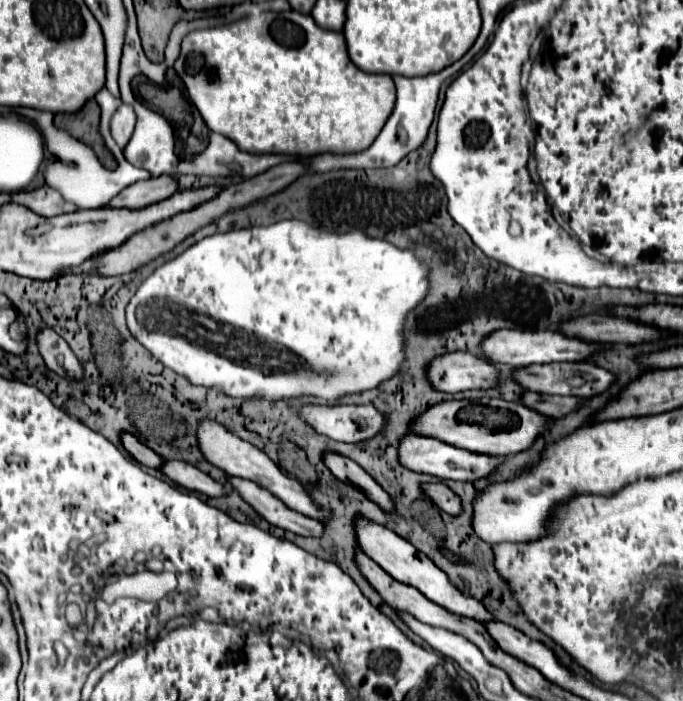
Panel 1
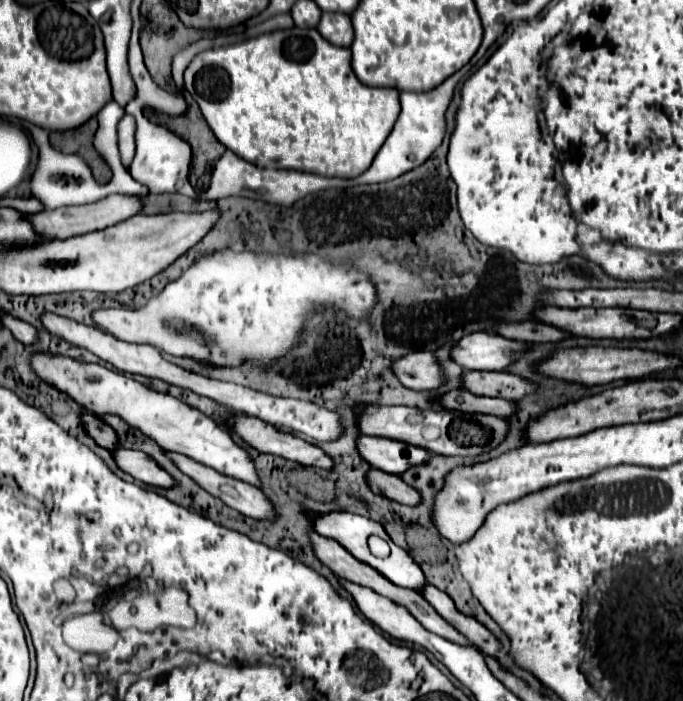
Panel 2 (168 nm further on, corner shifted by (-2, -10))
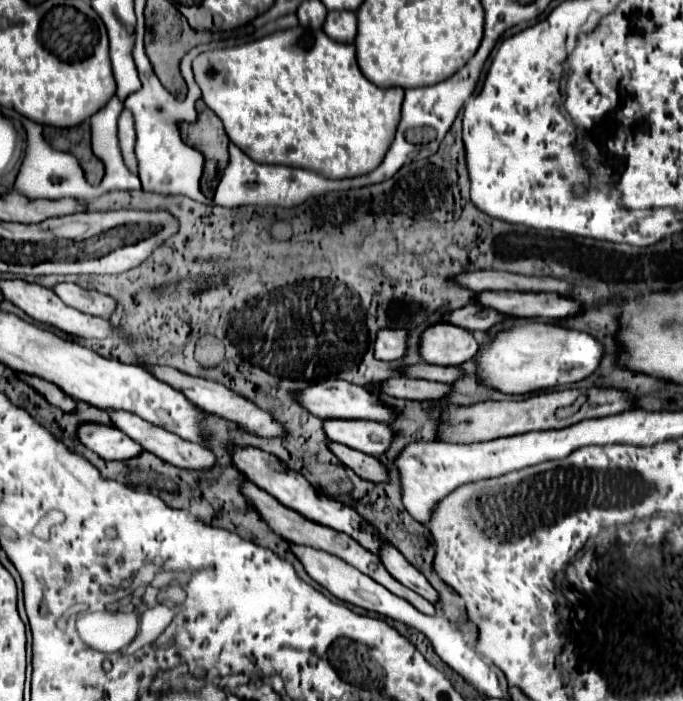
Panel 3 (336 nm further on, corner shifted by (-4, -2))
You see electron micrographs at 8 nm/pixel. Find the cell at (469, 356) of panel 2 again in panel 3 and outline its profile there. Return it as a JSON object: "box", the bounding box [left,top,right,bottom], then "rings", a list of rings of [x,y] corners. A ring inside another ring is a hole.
{"box":[420,324,480,366],"rings":[[[436,324],[422,334],[420,354],[424,362],[438,366],[458,366],[472,360],[480,350],[480,340],[474,332],[452,326]]]}

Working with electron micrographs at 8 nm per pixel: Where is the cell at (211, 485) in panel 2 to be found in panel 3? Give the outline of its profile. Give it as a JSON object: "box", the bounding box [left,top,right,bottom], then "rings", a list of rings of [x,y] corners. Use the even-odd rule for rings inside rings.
{"box":[108,412,216,470],"rings":[[[108,412],[108,414],[112,416],[112,422],[118,430],[124,430],[146,452],[156,454],[158,458],[170,462],[172,466],[186,470],[212,470],[216,466],[216,456],[200,444],[188,444],[186,440],[180,440],[180,436],[160,426],[148,424],[128,412],[116,414]]]}

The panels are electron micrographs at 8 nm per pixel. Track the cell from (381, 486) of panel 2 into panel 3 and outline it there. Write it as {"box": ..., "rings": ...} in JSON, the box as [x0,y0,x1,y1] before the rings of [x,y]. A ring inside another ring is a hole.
{"box":[330,442,390,484],"rings":[[[332,442],[330,448],[338,456],[338,460],[342,460],[342,464],[352,468],[360,478],[370,480],[374,484],[390,480],[386,466],[378,458],[368,456],[364,452],[358,452],[358,450],[352,450],[352,448],[344,446],[344,444],[336,444],[336,442]]]}

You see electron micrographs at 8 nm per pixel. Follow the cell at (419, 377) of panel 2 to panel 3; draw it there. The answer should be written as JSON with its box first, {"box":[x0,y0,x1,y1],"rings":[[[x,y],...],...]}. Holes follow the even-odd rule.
{"box":[376,330,408,362],"rings":[[[384,330],[380,332],[380,336],[376,338],[376,358],[384,360],[384,362],[394,362],[406,356],[406,348],[408,348],[408,334],[404,330]]]}

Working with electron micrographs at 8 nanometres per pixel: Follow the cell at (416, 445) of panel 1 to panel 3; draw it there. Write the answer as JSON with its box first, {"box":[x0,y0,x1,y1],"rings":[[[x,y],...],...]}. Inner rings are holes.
{"box":[324,420,394,456],"rings":[[[324,420],[324,430],[332,442],[372,456],[386,454],[394,442],[394,432],[388,424],[370,420]]]}

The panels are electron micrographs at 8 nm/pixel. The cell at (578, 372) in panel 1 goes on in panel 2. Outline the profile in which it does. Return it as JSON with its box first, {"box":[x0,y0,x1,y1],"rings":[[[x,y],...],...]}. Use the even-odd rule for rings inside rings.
{"box":[462,372,534,400],"rings":[[[466,372],[462,388],[478,396],[520,400],[534,390],[534,384],[506,372]]]}

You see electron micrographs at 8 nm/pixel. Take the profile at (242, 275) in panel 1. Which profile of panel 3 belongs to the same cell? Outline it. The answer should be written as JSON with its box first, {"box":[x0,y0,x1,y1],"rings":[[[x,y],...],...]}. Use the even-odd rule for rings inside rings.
{"box":[54,282,116,318],"rings":[[[62,282],[58,286],[54,286],[54,292],[72,308],[92,314],[92,316],[102,316],[102,318],[110,318],[116,310],[116,300],[108,294],[100,294],[96,290],[84,290],[76,284],[68,284]]]}

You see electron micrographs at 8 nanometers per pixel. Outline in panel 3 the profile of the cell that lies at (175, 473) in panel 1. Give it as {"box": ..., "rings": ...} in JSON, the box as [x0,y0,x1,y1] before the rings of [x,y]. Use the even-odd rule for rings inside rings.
{"box":[78,424,144,460],"rings":[[[82,424],[78,428],[78,438],[104,460],[130,460],[138,458],[144,452],[138,442],[130,440],[118,428],[102,424]]]}

